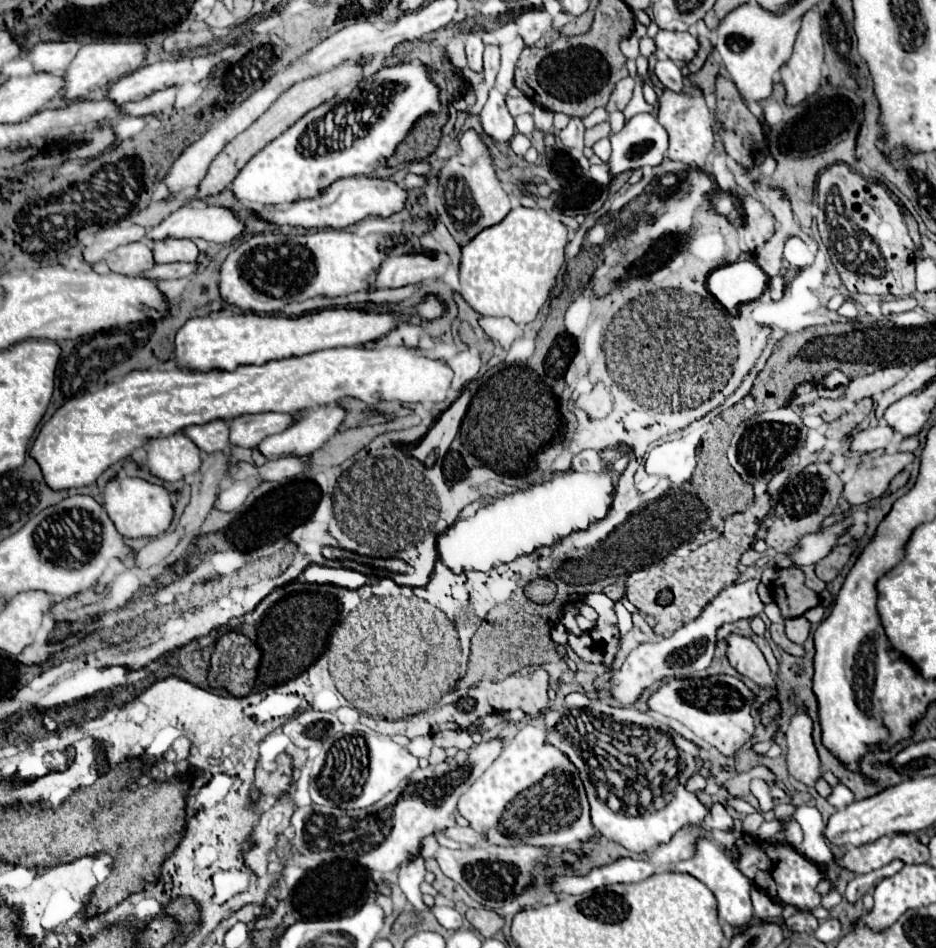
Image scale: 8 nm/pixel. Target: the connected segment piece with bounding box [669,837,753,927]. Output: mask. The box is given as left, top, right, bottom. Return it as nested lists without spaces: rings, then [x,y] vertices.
[[[699,837],[695,841],[695,853],[693,853],[693,857],[687,859],[687,861],[675,863],[669,871],[671,873],[689,873],[695,879],[699,879],[701,883],[705,883],[713,891],[713,895],[717,897],[719,917],[721,919],[725,919],[733,927],[745,927],[745,925],[749,925],[749,921],[753,917],[753,905],[751,905],[751,897],[749,897],[751,881],[747,881],[747,877],[743,877],[743,873],[739,871],[739,867],[719,849],[719,845],[713,839]]]

